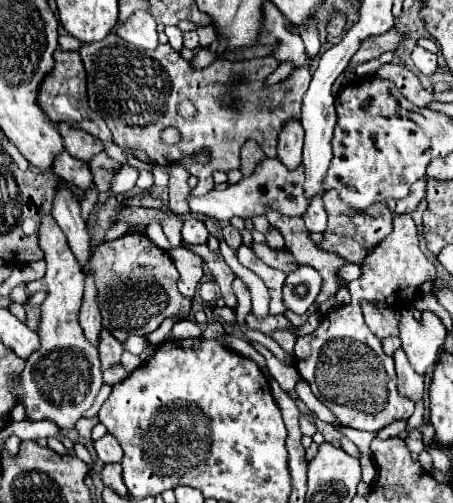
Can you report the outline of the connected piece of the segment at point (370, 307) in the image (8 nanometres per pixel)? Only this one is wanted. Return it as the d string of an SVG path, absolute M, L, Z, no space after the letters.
M362 302L364 308L364 318L368 328L382 340L388 336L398 336L398 320L400 320L400 310L392 306L392 316L386 312L386 304L378 302Z

